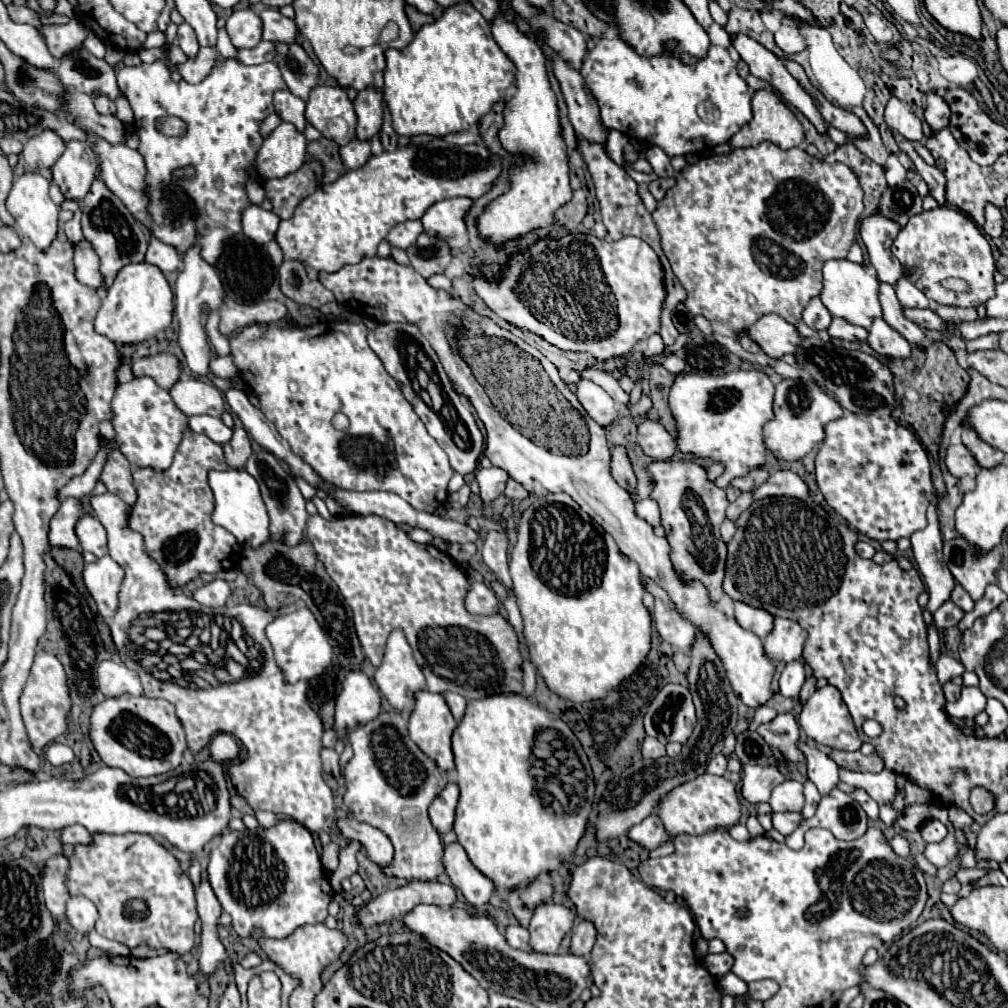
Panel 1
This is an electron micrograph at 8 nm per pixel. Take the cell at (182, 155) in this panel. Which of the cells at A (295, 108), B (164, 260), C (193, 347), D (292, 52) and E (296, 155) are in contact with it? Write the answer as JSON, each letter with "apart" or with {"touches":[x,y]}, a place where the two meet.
{"A":{"touches":[273,97]},"B":{"touches":[166,243]},"C":{"touches":[200,253]},"D":{"touches":[280,73]},"E":{"touches":[256,155]}}

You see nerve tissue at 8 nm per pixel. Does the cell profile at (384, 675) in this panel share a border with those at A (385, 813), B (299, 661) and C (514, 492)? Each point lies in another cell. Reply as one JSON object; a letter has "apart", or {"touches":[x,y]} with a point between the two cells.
{"A":{"touches":[399,711]},"B":"apart","C":"apart"}

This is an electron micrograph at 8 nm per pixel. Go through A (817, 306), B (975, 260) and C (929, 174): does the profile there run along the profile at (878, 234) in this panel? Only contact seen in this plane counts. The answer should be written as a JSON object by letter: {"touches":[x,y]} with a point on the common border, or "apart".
{"A":"apart","B":{"touches":[894,254]},"C":"apart"}

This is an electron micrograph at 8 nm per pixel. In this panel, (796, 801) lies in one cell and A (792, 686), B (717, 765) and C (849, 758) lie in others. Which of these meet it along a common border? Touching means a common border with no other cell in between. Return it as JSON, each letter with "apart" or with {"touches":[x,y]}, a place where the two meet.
{"A":"apart","B":"apart","C":"apart"}

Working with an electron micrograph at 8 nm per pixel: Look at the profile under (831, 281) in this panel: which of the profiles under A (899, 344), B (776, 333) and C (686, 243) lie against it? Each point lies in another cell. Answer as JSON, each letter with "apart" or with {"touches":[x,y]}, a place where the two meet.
{"A":{"touches":[872,321]},"B":"apart","C":{"touches":[821,272]}}

